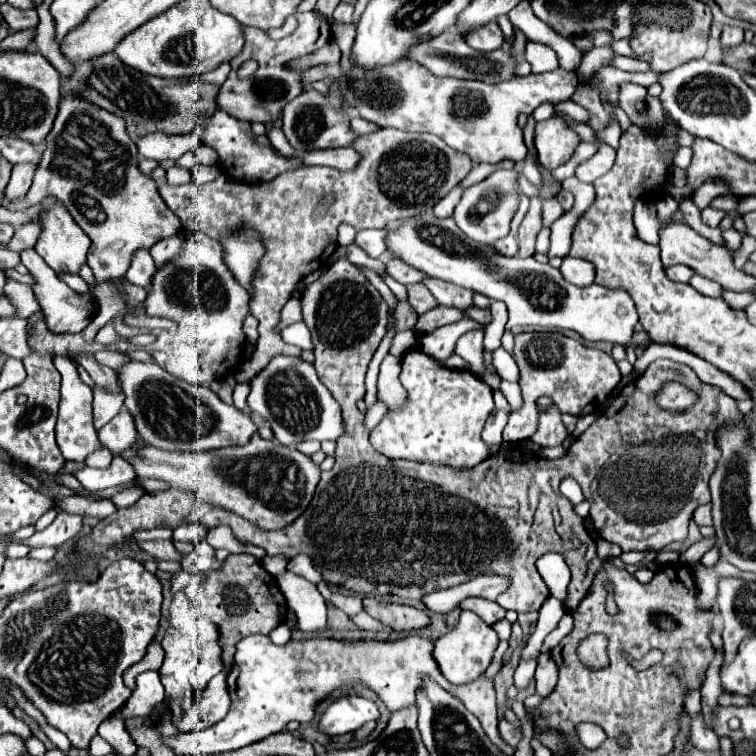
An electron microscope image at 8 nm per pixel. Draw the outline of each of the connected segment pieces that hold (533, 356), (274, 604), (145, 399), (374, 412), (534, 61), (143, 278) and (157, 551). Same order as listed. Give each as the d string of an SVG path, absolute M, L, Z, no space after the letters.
M530 332L518 334L514 346L514 360L520 368L520 388L522 388L522 406L510 414L508 426L504 430L506 442L528 440L538 424L538 398L552 398L560 412L572 416L594 414L608 394L622 380L616 362L602 350L586 348L574 338L568 338L560 332Z
M250 554L228 556L224 566L214 572L214 594L208 594L206 602L198 602L198 608L210 620L216 620L220 630L220 644L224 646L224 662L234 662L236 644L250 634L270 634L280 622L284 622L288 606L280 588L276 588L274 576L270 576L262 564Z
M128 362L118 368L118 376L120 388L126 394L126 408L146 444L170 452L206 452L224 446L242 446L256 432L248 414L224 404L210 388L180 380L154 362Z
M382 402L374 404L374 406L366 412L366 416L364 416L364 426L366 426L366 430L372 430L386 412L388 412L388 408L386 408Z
M530 40L526 44L526 60L532 64L534 74L542 74L542 72L550 72L550 70L558 68L556 52L550 46L530 42Z
M140 248L140 252L136 252L136 256L132 256L132 264L126 272L126 278L142 288L148 288L152 276L156 272L156 266L152 264L152 256L148 248Z
M166 540L166 542L146 542L140 548L144 548L148 554L152 554L156 560L180 561L182 558L182 555L174 548L174 544L170 540Z

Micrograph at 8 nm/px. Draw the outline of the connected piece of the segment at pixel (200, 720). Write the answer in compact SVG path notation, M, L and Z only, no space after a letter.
M220 672L208 682L206 690L192 704L190 712L184 712L180 716L180 722L176 722L176 728L180 732L210 728L226 716L228 708L230 708L230 698L226 690L226 674Z

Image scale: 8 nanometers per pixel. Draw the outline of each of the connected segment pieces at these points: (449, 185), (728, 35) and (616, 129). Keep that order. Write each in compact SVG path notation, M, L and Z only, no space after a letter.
M382 128L360 136L352 148L362 154L360 164L352 172L340 172L328 166L300 166L264 184L236 184L232 178L220 174L214 182L202 186L170 186L167 183L160 186L160 196L182 220L184 228L204 232L216 240L230 232L252 228L260 234L266 248L252 278L254 292L250 298L250 314L260 322L260 338L250 364L242 364L236 374L238 382L250 382L276 354L302 354L298 346L282 340L278 332L280 312L294 286L310 272L322 268L336 250L338 224L348 222L356 230L364 230L386 228L402 218L412 218L418 212L432 208L472 170L470 156L454 152L444 140L426 132Z
M724 26L722 38L720 38L720 42L722 42L724 48L736 46L736 44L740 44L742 40L744 40L744 30L742 30L742 28L738 28L738 26Z
M612 120L608 126L610 126L610 128L606 128L606 130L602 130L602 132L596 132L596 134L598 134L606 144L610 144L612 148L618 148L618 140L620 140L620 136L622 136L620 124L618 124L618 120Z

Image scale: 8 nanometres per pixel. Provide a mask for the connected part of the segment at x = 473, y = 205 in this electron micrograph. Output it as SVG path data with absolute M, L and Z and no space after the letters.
M498 170L480 184L464 190L462 200L454 208L454 220L468 238L484 244L494 244L498 238L508 234L516 206L518 206L518 172Z

